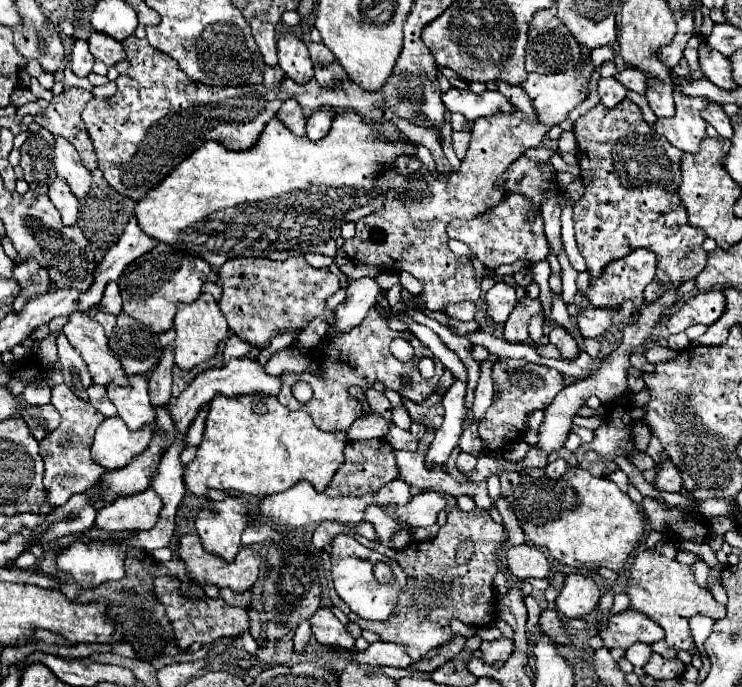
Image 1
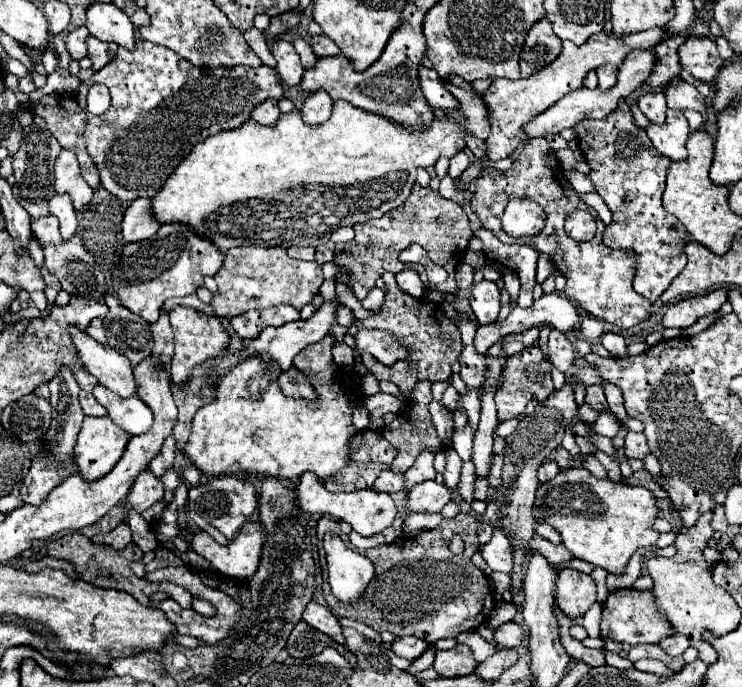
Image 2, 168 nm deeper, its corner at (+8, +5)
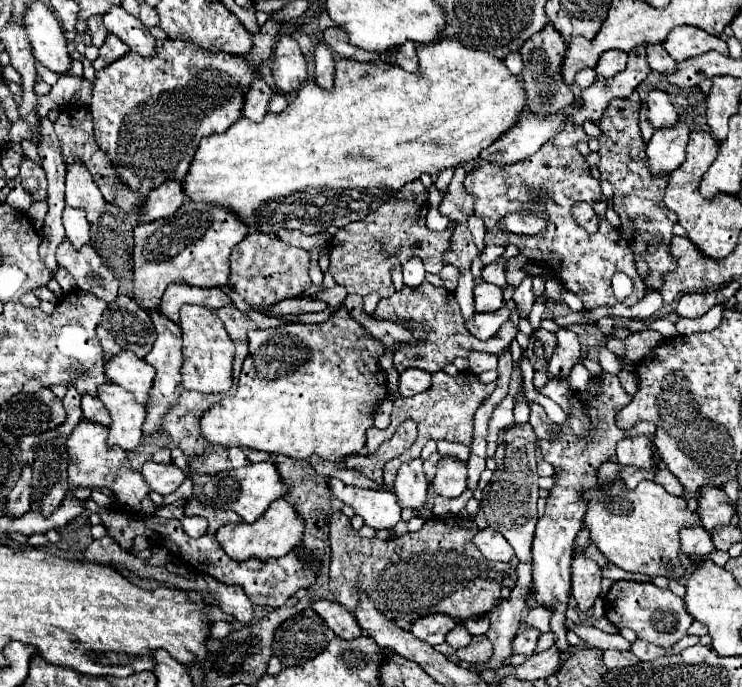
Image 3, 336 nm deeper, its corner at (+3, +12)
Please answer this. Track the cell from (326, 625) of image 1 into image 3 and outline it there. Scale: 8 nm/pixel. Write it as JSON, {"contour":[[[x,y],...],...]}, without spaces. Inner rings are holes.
{"contour":[[[318,600],[312,604],[312,610],[324,618],[328,628],[332,628],[336,636],[344,640],[354,640],[362,636],[362,630],[358,628],[358,622],[354,620],[354,616],[340,604],[330,600]]]}

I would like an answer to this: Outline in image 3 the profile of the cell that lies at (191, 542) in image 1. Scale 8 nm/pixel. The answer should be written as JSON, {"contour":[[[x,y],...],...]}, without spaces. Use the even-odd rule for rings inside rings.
{"contour":[[[284,498],[274,500],[274,504],[270,504],[270,508],[266,508],[266,512],[254,522],[254,524],[226,524],[218,530],[216,538],[220,542],[220,546],[224,548],[224,552],[232,558],[232,560],[248,560],[248,558],[278,558],[284,556],[286,552],[290,552],[304,534],[304,524],[302,518],[298,516],[298,512],[294,512],[294,506],[290,502],[286,502]]]}

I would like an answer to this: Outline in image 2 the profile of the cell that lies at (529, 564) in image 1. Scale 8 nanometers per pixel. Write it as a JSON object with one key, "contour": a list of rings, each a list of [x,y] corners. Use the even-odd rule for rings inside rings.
{"contour":[[[495,531],[491,541],[483,545],[481,553],[493,571],[507,573],[507,575],[513,571],[513,551],[509,551],[509,539],[505,539],[503,533]]]}

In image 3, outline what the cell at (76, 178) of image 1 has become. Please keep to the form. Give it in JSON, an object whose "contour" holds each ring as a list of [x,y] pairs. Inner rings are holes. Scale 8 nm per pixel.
{"contour":[[[74,162],[66,172],[66,204],[72,208],[84,208],[88,222],[96,222],[106,212],[106,200],[92,180],[84,164]]]}

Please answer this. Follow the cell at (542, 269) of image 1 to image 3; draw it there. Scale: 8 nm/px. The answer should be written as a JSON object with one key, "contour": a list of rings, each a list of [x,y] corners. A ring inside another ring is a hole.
{"contour":[[[550,378],[550,382],[540,388],[540,394],[558,402],[564,412],[570,412],[570,386],[568,386],[568,382],[562,382],[560,378]]]}

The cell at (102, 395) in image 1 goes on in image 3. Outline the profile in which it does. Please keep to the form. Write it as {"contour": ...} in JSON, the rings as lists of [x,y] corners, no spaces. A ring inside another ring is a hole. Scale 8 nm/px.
{"contour":[[[82,396],[82,414],[86,420],[92,420],[96,424],[102,424],[102,426],[110,424],[110,414],[106,412],[104,404],[98,398]]]}

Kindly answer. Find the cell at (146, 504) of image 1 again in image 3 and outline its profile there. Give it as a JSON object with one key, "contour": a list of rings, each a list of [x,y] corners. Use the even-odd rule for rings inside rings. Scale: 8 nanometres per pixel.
{"contour":[[[146,462],[142,468],[142,474],[146,476],[146,482],[150,486],[150,490],[166,496],[172,494],[184,480],[186,480],[186,472],[180,470],[178,466],[170,464],[156,464],[156,462]]]}

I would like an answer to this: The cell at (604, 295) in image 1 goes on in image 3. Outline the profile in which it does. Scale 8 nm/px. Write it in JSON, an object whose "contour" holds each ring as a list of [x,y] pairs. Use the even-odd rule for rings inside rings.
{"contour":[[[640,44],[636,46],[636,50],[628,54],[628,66],[624,72],[620,72],[618,76],[612,76],[612,80],[602,80],[598,76],[590,88],[584,88],[580,92],[582,106],[566,118],[562,132],[558,132],[558,136],[552,136],[536,154],[512,166],[498,166],[498,164],[486,162],[478,170],[472,170],[466,176],[464,186],[476,198],[476,216],[482,218],[486,226],[484,244],[496,244],[502,248],[506,248],[508,244],[514,244],[520,250],[518,256],[506,260],[506,280],[510,286],[516,288],[528,276],[528,272],[524,270],[526,262],[536,262],[536,264],[548,266],[552,274],[562,282],[562,286],[574,292],[584,302],[586,310],[616,304],[616,296],[610,284],[614,272],[624,272],[634,280],[634,290],[628,298],[624,298],[624,304],[632,306],[640,298],[644,298],[646,286],[636,272],[634,254],[630,252],[630,246],[626,244],[626,240],[622,240],[620,232],[606,220],[606,198],[600,192],[600,182],[590,176],[590,166],[578,154],[576,144],[588,142],[588,134],[582,128],[586,120],[598,122],[604,116],[610,100],[630,96],[634,88],[650,72],[652,70],[646,62],[646,46]],[[578,202],[588,202],[596,210],[596,216],[600,220],[600,228],[596,234],[588,234],[572,218],[572,206]],[[524,210],[536,210],[536,212],[548,214],[548,228],[544,228],[542,232],[534,236],[520,236],[520,234],[502,230],[498,226],[498,222],[504,216],[512,212],[524,212]]]}

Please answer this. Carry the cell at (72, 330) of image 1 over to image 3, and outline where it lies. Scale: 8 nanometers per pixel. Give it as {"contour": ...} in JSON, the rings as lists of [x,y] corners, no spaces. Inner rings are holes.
{"contour":[[[122,350],[110,362],[106,362],[106,376],[118,386],[126,388],[136,396],[138,402],[148,404],[150,388],[154,382],[154,368],[144,360],[136,358],[134,352]]]}

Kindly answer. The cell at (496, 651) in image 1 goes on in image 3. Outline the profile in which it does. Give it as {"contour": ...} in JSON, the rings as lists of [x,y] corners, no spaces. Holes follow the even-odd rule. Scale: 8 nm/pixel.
{"contour":[[[536,606],[528,612],[526,624],[530,628],[538,628],[540,632],[550,632],[550,612],[546,612],[546,608],[542,606]]]}

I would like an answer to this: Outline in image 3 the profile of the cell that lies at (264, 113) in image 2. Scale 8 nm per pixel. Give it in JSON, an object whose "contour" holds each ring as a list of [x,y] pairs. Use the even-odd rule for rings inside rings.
{"contour":[[[262,78],[254,80],[254,84],[250,84],[250,88],[246,90],[246,102],[242,104],[242,116],[250,118],[252,122],[260,122],[266,116],[270,94],[272,90]]]}

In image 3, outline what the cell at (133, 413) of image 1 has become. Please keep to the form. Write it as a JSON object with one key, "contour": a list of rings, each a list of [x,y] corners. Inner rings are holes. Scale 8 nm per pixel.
{"contour":[[[102,384],[98,388],[98,398],[110,412],[112,424],[108,432],[108,444],[120,446],[126,452],[136,450],[142,438],[142,424],[146,418],[144,404],[136,402],[130,392],[120,388],[118,384]]]}

